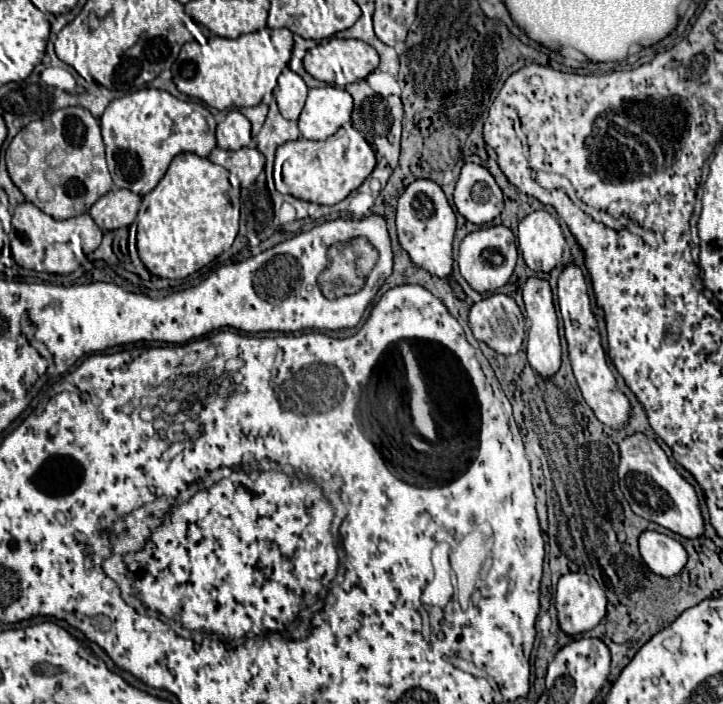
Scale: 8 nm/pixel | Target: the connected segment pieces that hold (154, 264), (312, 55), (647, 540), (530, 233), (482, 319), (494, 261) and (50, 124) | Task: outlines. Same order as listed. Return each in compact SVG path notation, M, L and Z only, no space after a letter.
M251 147L225 152L231 152L231 166L217 166L209 158L189 152L177 154L159 184L142 197L135 220L137 250L151 274L161 278L185 278L231 248L239 228L240 189L256 182L263 172L265 156Z
M327 38L315 48L307 50L303 58L303 66L313 78L323 80L327 84L335 84L335 86L361 82L369 72L377 68L377 64L379 64L379 56L373 46L365 44L363 40L349 40L349 38Z
M643 532L639 536L639 552L651 572L669 578L683 570L687 552L675 538L661 532Z
M547 210L531 212L519 222L517 242L525 264L535 272L551 272L563 258L565 238L559 222Z
M491 294L481 302L475 302L469 310L469 326L477 340L485 342L497 354L517 354L525 338L525 318L517 302L507 294Z
M491 226L491 228L481 228L471 234L467 234L459 246L459 270L461 276L469 282L469 286L477 292L495 292L513 274L515 262L517 262L517 244L515 236L509 228L505 226Z
M81 106L57 110L45 120L25 126L11 140L5 152L5 162L11 180L23 192L25 200L55 220L85 214L113 188L99 122Z

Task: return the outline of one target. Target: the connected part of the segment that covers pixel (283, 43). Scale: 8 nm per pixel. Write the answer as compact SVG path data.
M263 28L235 40L215 36L209 40L207 48L199 46L197 42L187 42L181 48L175 64L171 66L173 82L179 92L191 98L199 98L201 102L217 110L257 106L263 96L275 88L277 76L289 64L291 50L293 34L287 28L283 32Z

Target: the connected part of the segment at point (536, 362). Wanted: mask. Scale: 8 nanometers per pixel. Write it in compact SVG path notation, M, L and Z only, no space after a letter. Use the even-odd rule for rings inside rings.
M537 276L529 278L523 288L523 302L525 302L527 320L529 320L527 360L541 378L549 378L557 374L557 370L561 368L561 342L559 342L559 328L557 328L557 312L555 312L553 292L551 292L549 282Z

